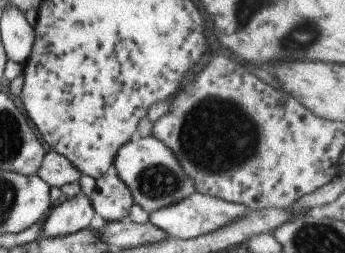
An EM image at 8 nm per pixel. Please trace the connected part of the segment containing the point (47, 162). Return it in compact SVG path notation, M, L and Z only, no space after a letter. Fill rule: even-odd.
M50 151L42 161L37 174L46 184L62 186L79 182L81 172L70 162L56 151Z

